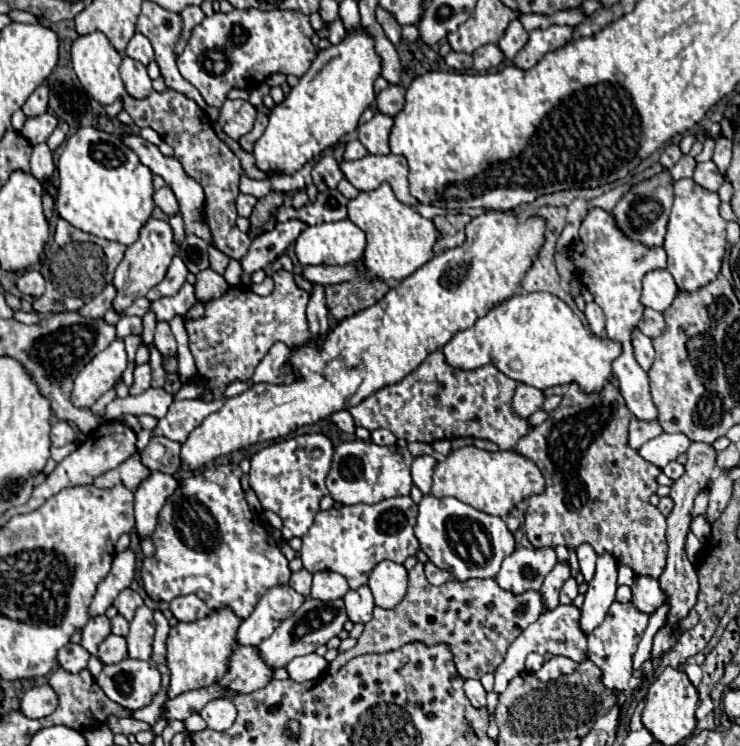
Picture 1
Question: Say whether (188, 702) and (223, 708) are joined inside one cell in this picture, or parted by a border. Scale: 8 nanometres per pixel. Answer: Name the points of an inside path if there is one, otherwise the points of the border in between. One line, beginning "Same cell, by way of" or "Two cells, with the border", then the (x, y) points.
Two cells, with the border (199, 714), (203, 710), (203, 707), (205, 707), (205, 705), (209, 703), (209, 701), (221, 697), (231, 697)

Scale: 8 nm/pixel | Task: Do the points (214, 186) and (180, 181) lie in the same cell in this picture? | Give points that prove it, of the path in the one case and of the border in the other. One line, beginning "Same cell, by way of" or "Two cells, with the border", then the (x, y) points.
Two cells, with the border (175, 156), (183, 166), (185, 173), (193, 177), (204, 189), (206, 197), (205, 217), (213, 234), (214, 246)

